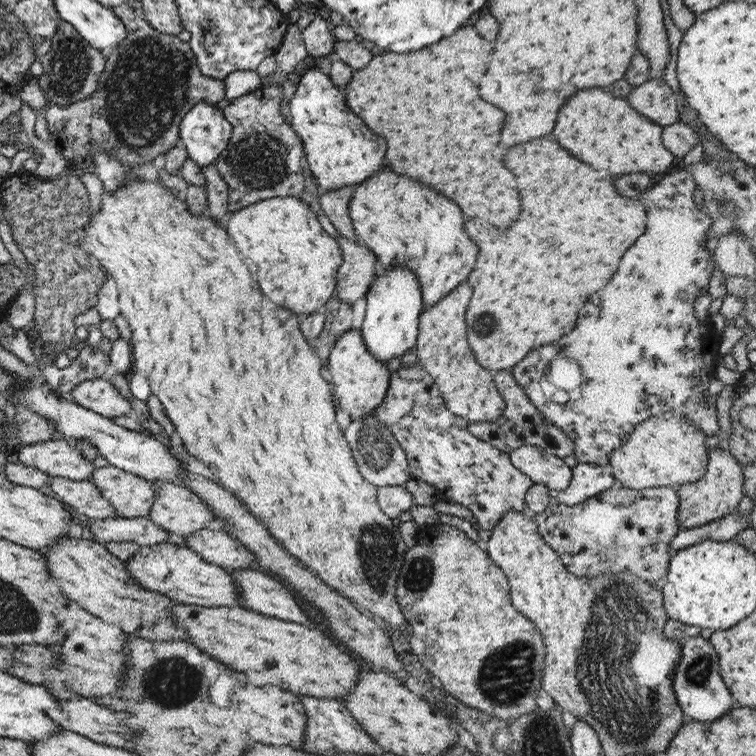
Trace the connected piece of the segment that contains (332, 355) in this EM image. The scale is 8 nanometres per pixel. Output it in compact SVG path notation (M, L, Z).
M350 329L336 339L329 351L328 370L337 408L347 412L351 421L361 420L363 416L367 416L367 412L379 406L389 386L390 373L385 368L385 362L371 358L359 330Z

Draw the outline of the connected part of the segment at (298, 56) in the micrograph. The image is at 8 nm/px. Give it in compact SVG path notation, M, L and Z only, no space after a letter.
M290 24L284 33L279 48L273 54L277 70L282 74L291 74L293 68L308 54L306 53L300 31Z

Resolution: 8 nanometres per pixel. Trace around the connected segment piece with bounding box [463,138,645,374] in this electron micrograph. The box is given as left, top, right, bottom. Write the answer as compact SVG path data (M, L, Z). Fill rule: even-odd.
M537 138L537 140L529 140L517 148L511 148L503 160L505 168L515 176L517 174L517 182L519 182L519 200L521 200L521 212L519 212L519 220L515 220L507 230L497 230L489 224L477 222L477 220L469 220L463 224L465 234L475 242L477 246L477 260L475 266L467 278L467 286L471 288L471 300L467 304L465 310L465 336L467 336L467 344L473 352L473 358L479 366L483 366L485 370L491 371L493 374L499 370L511 370L514 364L517 364L525 354L529 353L529 346L541 346L545 342L553 342L557 338L561 338L563 334L567 334L577 318L577 312L581 308L581 304L595 292L599 290L605 280L609 280L609 276L615 272L615 266L619 262L619 258L623 256L625 248L629 248L629 244L633 244L633 240L637 240L637 236L641 236L641 232L645 230L645 210L643 206L633 200L633 198L621 198L615 194L613 186L611 186L611 178L605 172L593 172L589 166L579 164L575 158L571 158L565 150L561 150L555 140L549 138Z

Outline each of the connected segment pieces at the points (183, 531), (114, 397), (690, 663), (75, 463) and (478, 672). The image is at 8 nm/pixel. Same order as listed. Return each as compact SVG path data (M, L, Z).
M159 479L150 482L153 496L147 517L163 530L186 537L215 519L205 504L184 486Z
M101 378L81 381L71 389L69 400L99 416L132 415L129 402L122 397L108 380Z
M699 635L681 642L680 659L673 675L672 690L684 719L692 722L713 723L713 720L723 716L735 705L731 692L719 676L717 652L709 640Z
M60 437L24 445L17 452L17 463L35 468L47 477L74 481L89 480L93 470L92 462Z
M438 521L432 525L420 526L415 535L415 544L405 550L403 556L403 564L398 573L398 578L395 580L395 596L397 596L397 604L408 624L409 630L409 646L418 656L419 663L432 674L435 684L441 684L441 688L457 698L459 702L467 704L469 708L476 708L481 711L486 717L498 718L504 723L511 723L511 720L529 714L536 707L535 694L539 690L541 684L542 670L545 658L545 648L543 648L543 638L541 634L535 630L533 622L529 622L523 614L519 614L513 606L509 596L509 586L506 582L502 570L491 562L486 551L478 543L473 542L462 531L448 524L443 524Z

